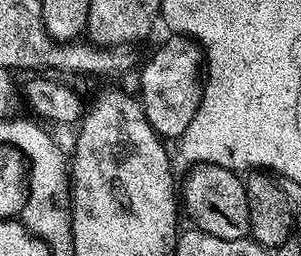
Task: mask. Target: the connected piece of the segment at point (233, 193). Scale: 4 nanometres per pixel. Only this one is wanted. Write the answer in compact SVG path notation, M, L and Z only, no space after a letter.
M197 164L190 168L193 169L185 185L180 185L179 200L184 215L186 212L193 219L190 220L192 227L207 234L215 234L215 238L246 239L249 236L249 211L244 179L234 169L214 164Z

